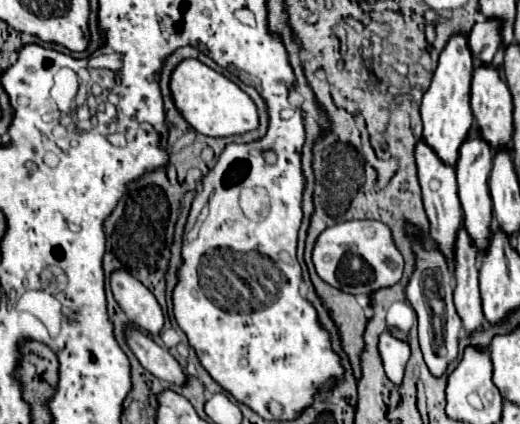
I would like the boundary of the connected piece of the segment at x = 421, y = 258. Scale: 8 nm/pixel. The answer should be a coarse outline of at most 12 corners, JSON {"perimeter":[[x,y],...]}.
{"perimeter":[[414,243],[406,297],[434,377],[458,357],[452,271],[438,249]]}

